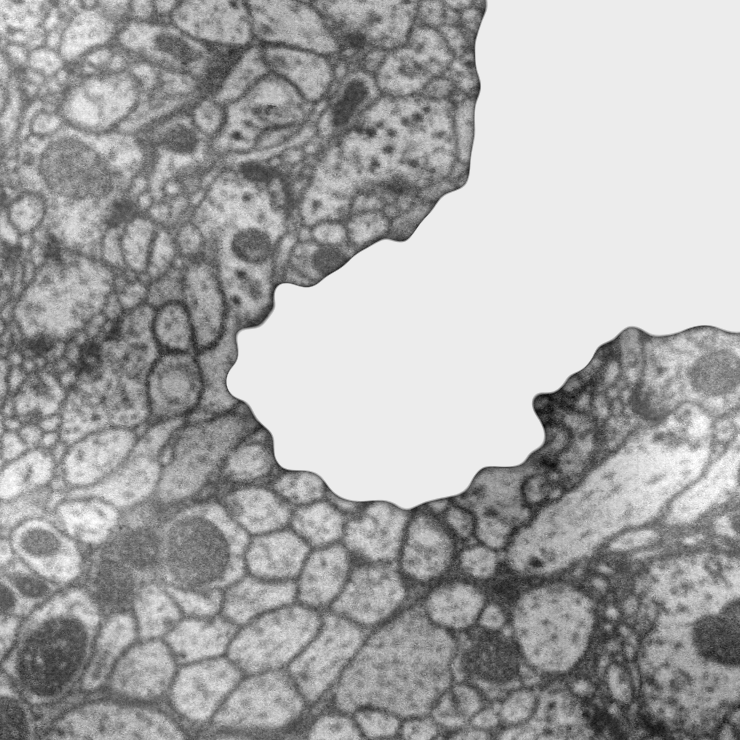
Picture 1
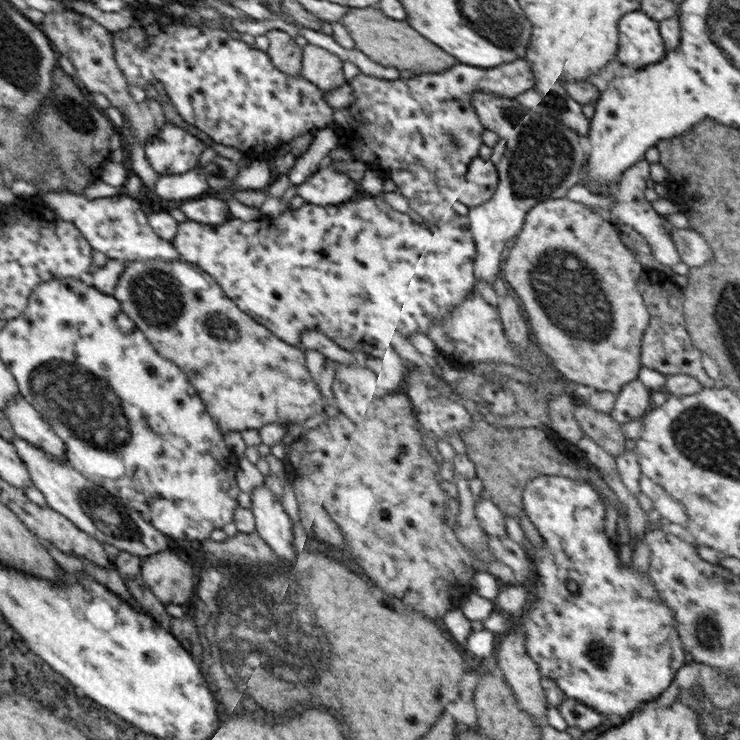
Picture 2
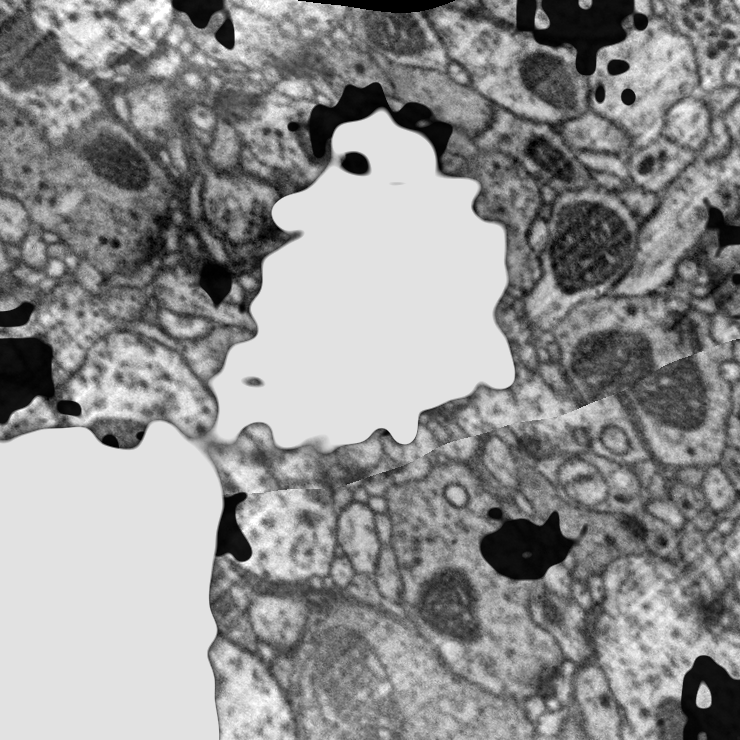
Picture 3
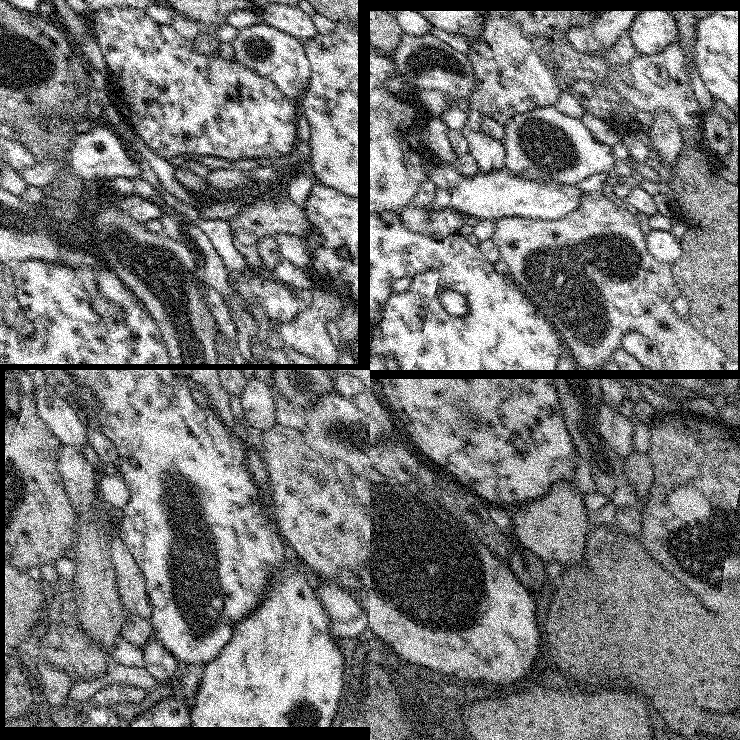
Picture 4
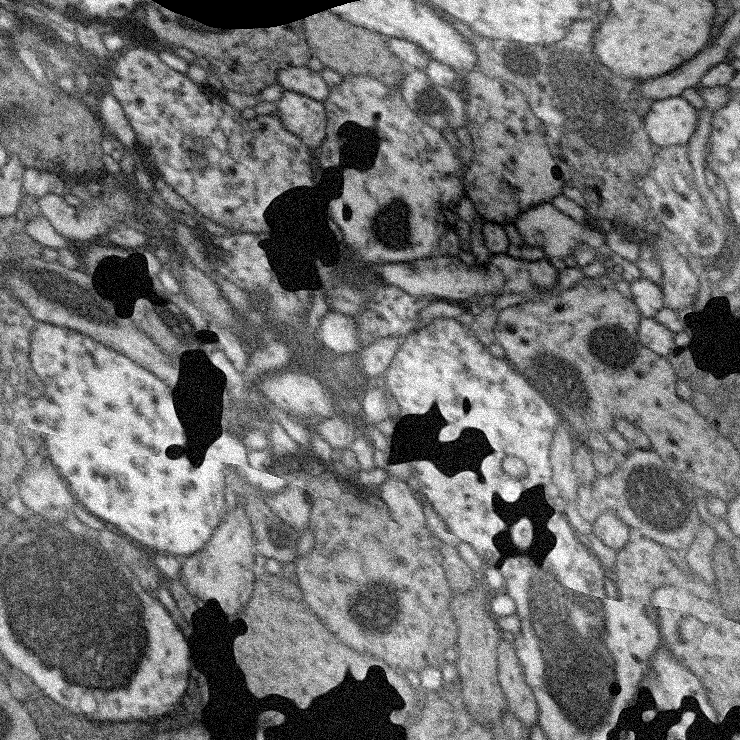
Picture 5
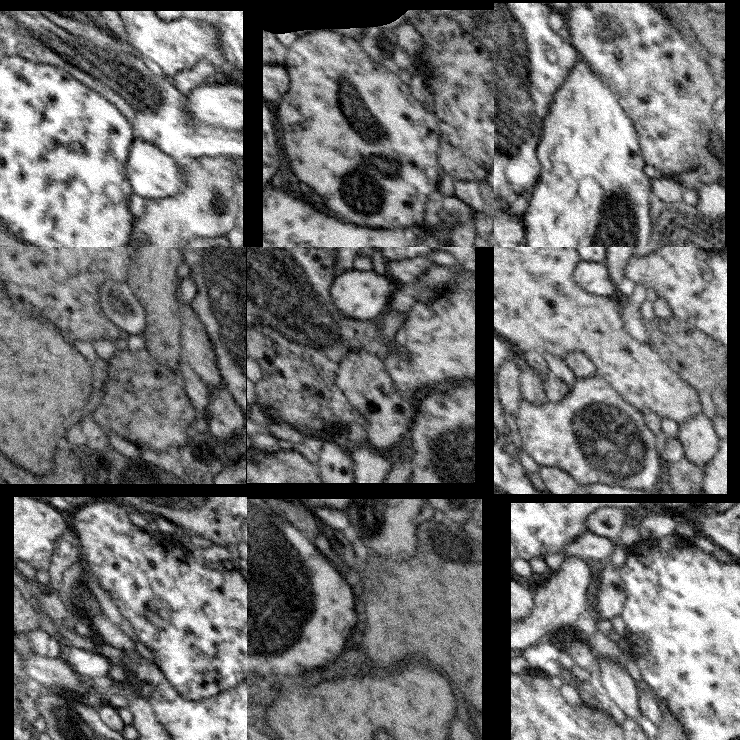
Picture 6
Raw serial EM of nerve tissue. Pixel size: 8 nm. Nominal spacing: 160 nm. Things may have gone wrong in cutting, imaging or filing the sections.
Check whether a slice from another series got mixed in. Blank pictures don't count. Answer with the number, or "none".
1

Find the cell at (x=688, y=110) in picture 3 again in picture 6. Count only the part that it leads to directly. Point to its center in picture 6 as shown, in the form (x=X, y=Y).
(x=361, y=296)

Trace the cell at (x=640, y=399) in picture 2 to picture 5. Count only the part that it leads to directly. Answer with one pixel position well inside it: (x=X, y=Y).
(x=609, y=528)

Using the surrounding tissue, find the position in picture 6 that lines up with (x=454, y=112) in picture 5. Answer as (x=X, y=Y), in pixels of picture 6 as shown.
(x=418, y=74)

